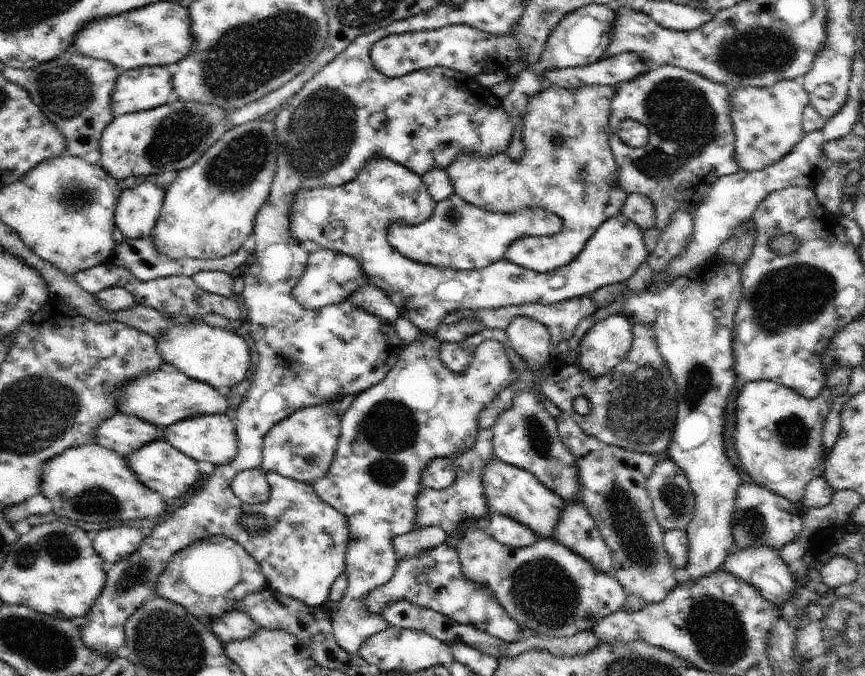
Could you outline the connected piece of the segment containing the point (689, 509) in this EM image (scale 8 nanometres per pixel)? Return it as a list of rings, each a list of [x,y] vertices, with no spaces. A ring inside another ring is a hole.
[[[668,458],[656,464],[647,482],[658,524],[665,531],[686,531],[696,512],[696,496],[682,469]]]

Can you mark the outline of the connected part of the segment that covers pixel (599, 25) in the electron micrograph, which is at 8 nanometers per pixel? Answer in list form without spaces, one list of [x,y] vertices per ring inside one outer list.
[[[588,4],[584,8],[570,12],[566,18],[560,20],[554,28],[554,32],[548,37],[540,60],[534,66],[530,66],[528,70],[541,75],[544,70],[576,68],[604,59],[606,52],[608,52],[608,45],[612,42],[614,20],[616,20],[616,12],[610,5]]]

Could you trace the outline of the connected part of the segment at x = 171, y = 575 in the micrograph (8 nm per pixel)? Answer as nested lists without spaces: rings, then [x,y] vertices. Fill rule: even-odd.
[[[213,536],[212,538],[199,540],[186,548],[182,548],[180,552],[176,552],[173,560],[160,574],[153,596],[184,606],[190,614],[209,621],[212,618],[224,616],[226,612],[239,610],[236,603],[240,604],[248,594],[260,592],[266,586],[269,586],[266,577],[262,574],[261,566],[253,556],[250,556],[240,544],[236,544],[235,540],[225,536]]]

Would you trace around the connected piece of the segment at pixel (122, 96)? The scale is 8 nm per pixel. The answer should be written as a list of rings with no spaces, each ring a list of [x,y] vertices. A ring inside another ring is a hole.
[[[144,66],[122,71],[112,92],[114,116],[148,111],[170,103],[174,98],[173,67]]]

